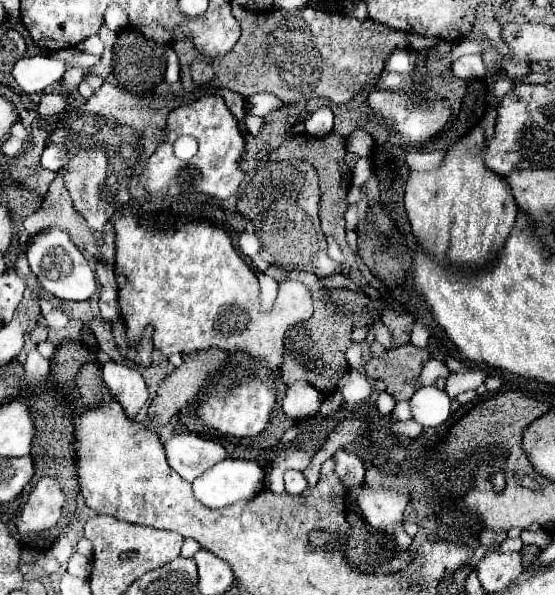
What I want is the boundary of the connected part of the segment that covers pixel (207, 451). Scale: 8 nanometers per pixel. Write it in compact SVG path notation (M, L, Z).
M181 433L165 441L169 465L185 479L193 481L215 463L229 457L227 449L211 439L199 437L197 433Z

